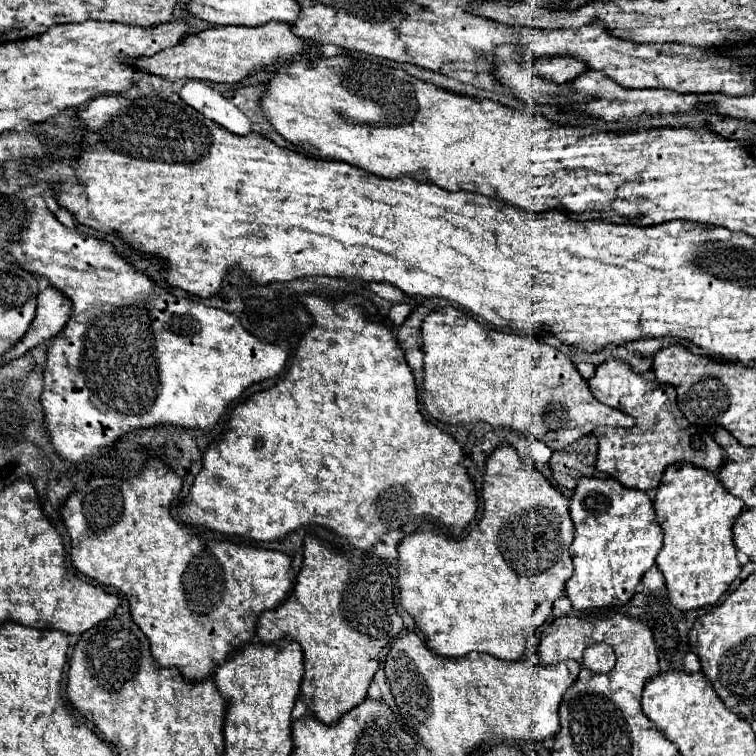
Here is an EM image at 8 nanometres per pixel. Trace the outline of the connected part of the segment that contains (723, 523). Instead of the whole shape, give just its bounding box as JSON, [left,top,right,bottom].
[654,462,744,610]

